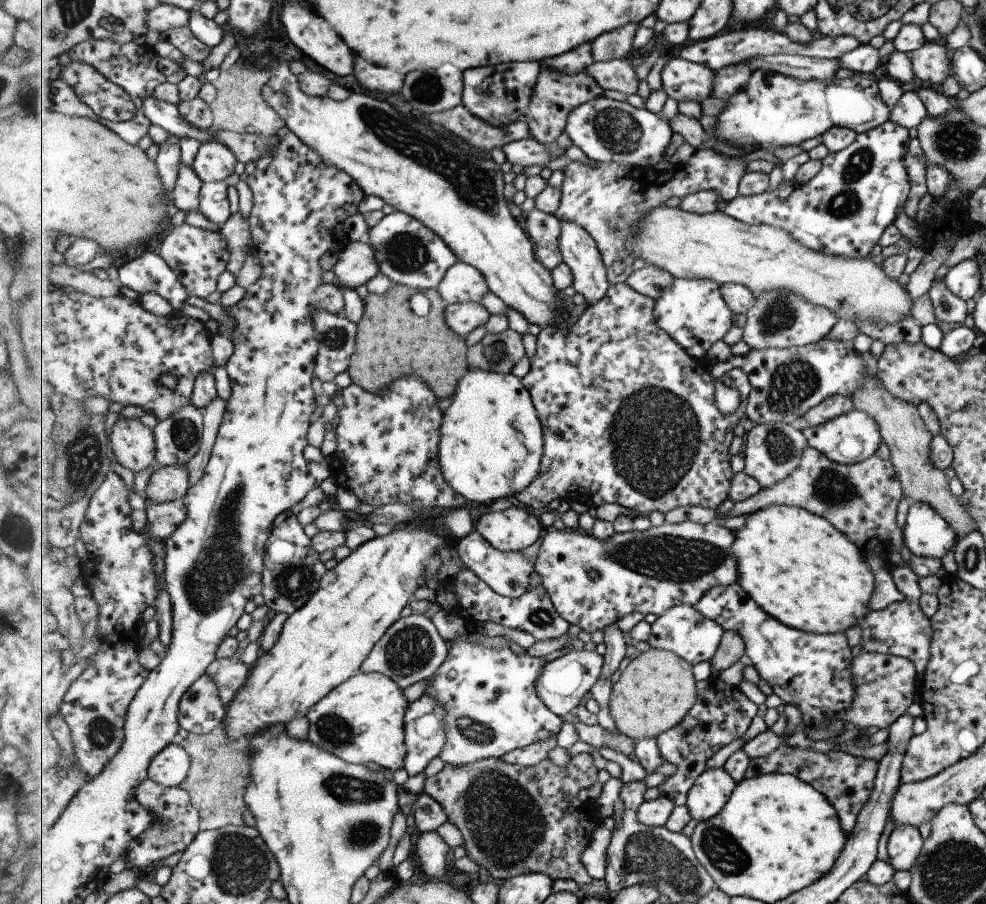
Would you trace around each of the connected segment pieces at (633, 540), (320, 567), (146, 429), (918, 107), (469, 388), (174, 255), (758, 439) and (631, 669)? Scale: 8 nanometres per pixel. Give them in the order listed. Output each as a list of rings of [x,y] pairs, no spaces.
[[[695,521],[676,524],[666,522],[662,526],[652,525],[642,531],[634,529],[616,532],[608,540],[598,538],[596,534],[583,529],[551,528],[547,530],[544,538],[536,570],[543,576],[545,587],[550,592],[558,612],[572,626],[580,626],[582,630],[592,634],[616,626],[616,622],[633,612],[661,617],[682,604],[697,608],[710,590],[718,586],[739,584],[740,580],[738,558],[734,554],[738,530],[720,526],[716,521],[708,524]]]
[[[291,510],[276,520],[273,536],[267,543],[267,558],[263,596],[269,609],[276,611],[276,614],[293,615],[304,608],[320,590],[322,580],[329,571],[326,562],[320,558],[320,552],[314,548],[313,538],[306,534],[299,515]]]
[[[118,420],[111,434],[111,444],[122,466],[133,472],[142,472],[148,466],[158,464],[159,444],[155,430],[142,420]]]
[[[912,87],[904,91],[896,106],[891,108],[891,110],[890,121],[906,129],[917,128],[922,120],[928,116],[926,106],[918,98],[918,94],[916,94],[916,91]]]
[[[471,368],[460,382],[453,403],[445,411],[440,460],[446,480],[456,492],[478,502],[483,508],[501,498],[518,497],[540,476],[547,436],[544,427],[531,389],[524,384],[523,378],[513,373]]]
[[[186,222],[161,242],[160,254],[186,286],[190,297],[206,299],[217,294],[218,280],[229,271],[233,251],[229,239],[221,231],[200,229]]]
[[[773,423],[756,425],[746,435],[745,446],[743,447],[743,452],[747,458],[747,468],[745,471],[750,476],[757,478],[763,488],[774,487],[776,484],[787,480],[800,467],[801,453],[807,446],[807,439],[803,431],[796,430],[792,424]]]
[[[650,649],[634,659],[615,684],[611,711],[616,726],[635,740],[657,739],[687,719],[699,699],[699,682],[694,676],[694,664],[670,652]]]

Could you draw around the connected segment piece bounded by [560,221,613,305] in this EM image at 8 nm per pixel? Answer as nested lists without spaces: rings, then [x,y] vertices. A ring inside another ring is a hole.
[[[562,221],[562,238],[560,238],[560,248],[564,254],[564,260],[572,268],[575,280],[574,286],[577,292],[582,293],[589,305],[598,304],[600,300],[604,300],[610,292],[613,284],[610,282],[608,274],[608,266],[604,262],[604,256],[598,246],[596,239],[584,226],[576,224],[576,222]]]

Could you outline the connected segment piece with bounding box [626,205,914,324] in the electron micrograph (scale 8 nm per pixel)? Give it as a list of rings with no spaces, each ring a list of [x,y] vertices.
[[[666,205],[656,208],[656,210],[650,210],[646,214],[646,218],[639,222],[639,226],[642,226],[642,232],[632,242],[628,241],[626,248],[634,256],[647,261],[647,264],[660,266],[660,268],[672,272],[679,279],[715,280],[718,284],[723,285],[744,284],[758,298],[762,298],[766,292],[786,288],[786,290],[800,294],[806,302],[827,308],[830,312],[835,312],[840,319],[855,323],[858,318],[862,318],[862,320],[898,324],[900,320],[911,316],[914,302],[908,296],[906,288],[902,287],[898,280],[888,278],[886,272],[882,270],[882,264],[873,262],[872,257],[828,256],[824,252],[816,252],[816,250],[806,248],[784,228],[776,228],[774,225],[768,224],[751,225],[730,216],[725,210],[702,215]]]

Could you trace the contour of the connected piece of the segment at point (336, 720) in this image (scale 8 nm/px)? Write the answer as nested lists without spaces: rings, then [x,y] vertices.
[[[363,672],[332,690],[312,708],[308,714],[311,722],[310,741],[351,763],[375,763],[392,771],[406,769],[406,716],[411,704],[396,680],[384,673]]]

